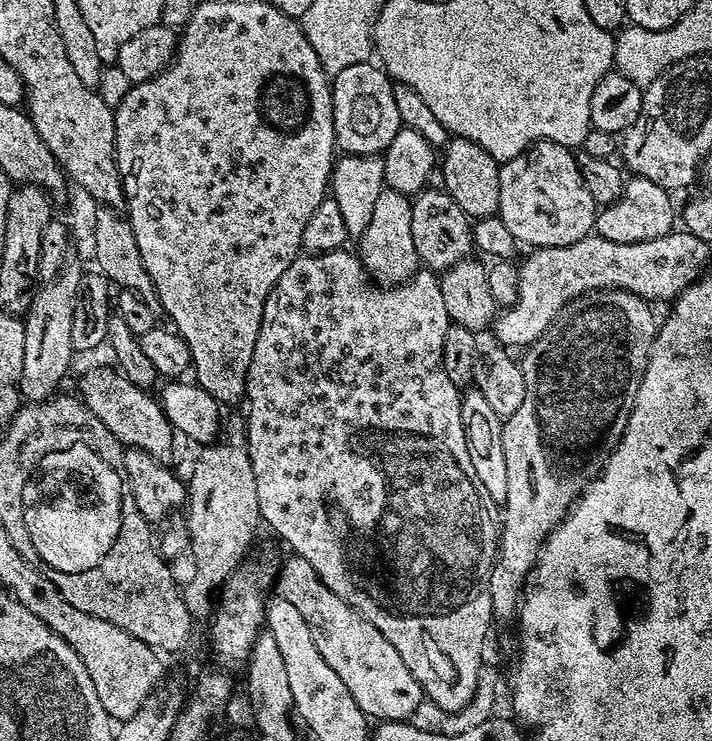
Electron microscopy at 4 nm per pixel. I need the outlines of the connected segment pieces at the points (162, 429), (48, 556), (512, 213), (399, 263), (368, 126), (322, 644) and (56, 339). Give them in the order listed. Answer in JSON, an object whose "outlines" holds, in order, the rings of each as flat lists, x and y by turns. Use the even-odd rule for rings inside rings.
{"outlines":[[[115,367,92,368,80,380,79,399,98,418,102,418,102,426,118,438,124,448,137,448,146,450,154,458,168,462,171,461,172,447,175,446,177,437,174,435,172,423,160,408,159,399,149,394,145,389,134,386,124,376,124,373],[173,436,173,437,172,437],[176,439,176,440,175,440]],[[75,443,41,458,23,488,23,518,37,559,63,573,82,573,98,566,124,523,121,473,93,445]],[[537,140,522,154,500,164,500,221,529,249,570,246,593,231,598,205,582,182,576,156,553,140]],[[385,190,378,194,378,203,374,205,374,214,370,226,358,237,358,255,364,271,377,285,391,286,405,284,421,267,418,254,414,250,414,234,410,231,412,200,400,192]],[[373,64,346,66,346,70,335,73,330,80,336,147,350,156,380,156,402,127,398,105,394,103,393,81,383,67]],[[295,554,283,557,278,571,278,595,286,598,290,606,298,606,306,626,310,626,310,634,314,638,314,646,318,646,318,654,338,678,350,690,354,702,364,715,376,722,387,722,390,720,407,721,420,708,420,703,425,703,424,689,406,670,406,662,382,638,380,631,371,624,362,614,358,614,322,578,318,578,318,570,306,562,306,558],[280,584,280,588,279,588]],[[65,263,53,280,41,283,35,289,32,304,23,317,26,350,22,354,20,394,28,402,49,399,59,389,56,387,63,382,74,359,70,325,74,323,76,292,80,288,82,269,72,263]]]}

